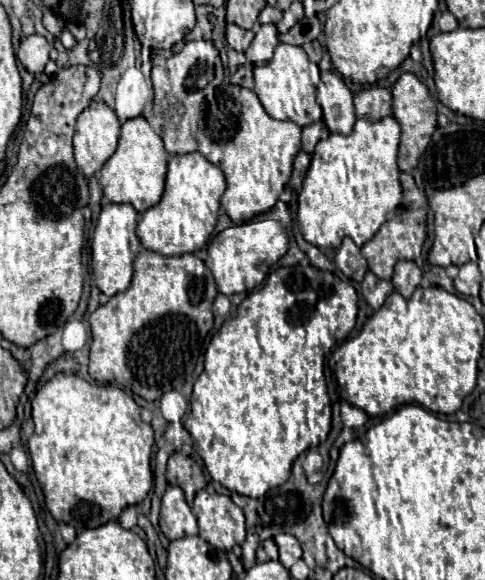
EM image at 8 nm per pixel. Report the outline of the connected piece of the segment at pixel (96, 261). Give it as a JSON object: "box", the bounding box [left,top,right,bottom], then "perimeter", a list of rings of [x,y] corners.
{"box":[91,204,141,296],"perimeter":[[[131,204],[103,206],[91,244],[91,268],[97,288],[107,296],[115,296],[117,292],[123,292],[131,286],[133,260],[141,250],[141,242],[135,234],[135,228],[137,228],[137,212]]]}

